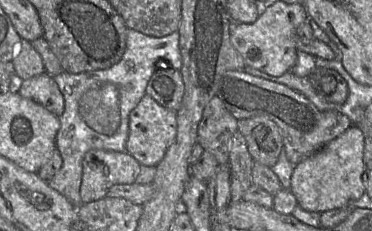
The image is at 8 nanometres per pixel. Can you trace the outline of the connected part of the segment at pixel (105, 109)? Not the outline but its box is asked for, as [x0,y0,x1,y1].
[48,28,181,209]

